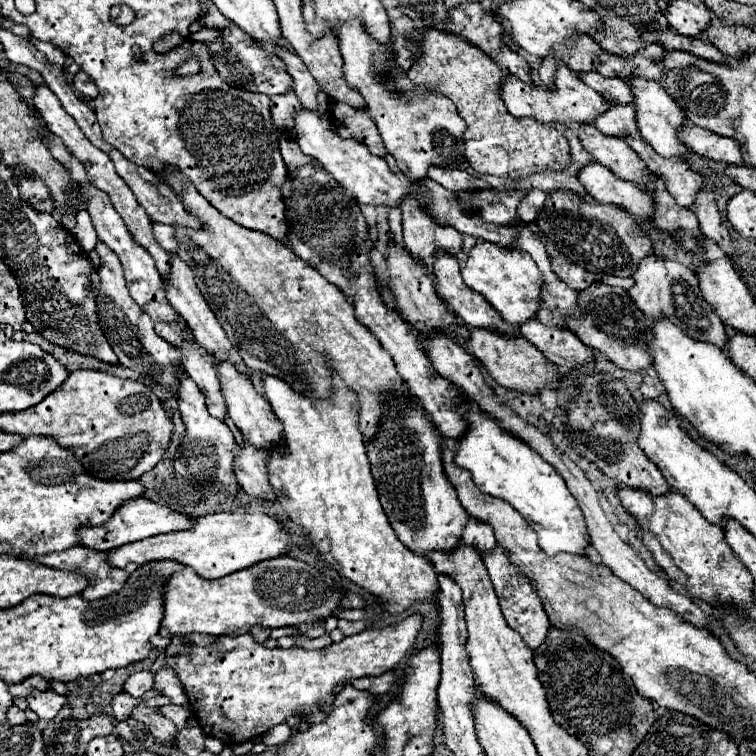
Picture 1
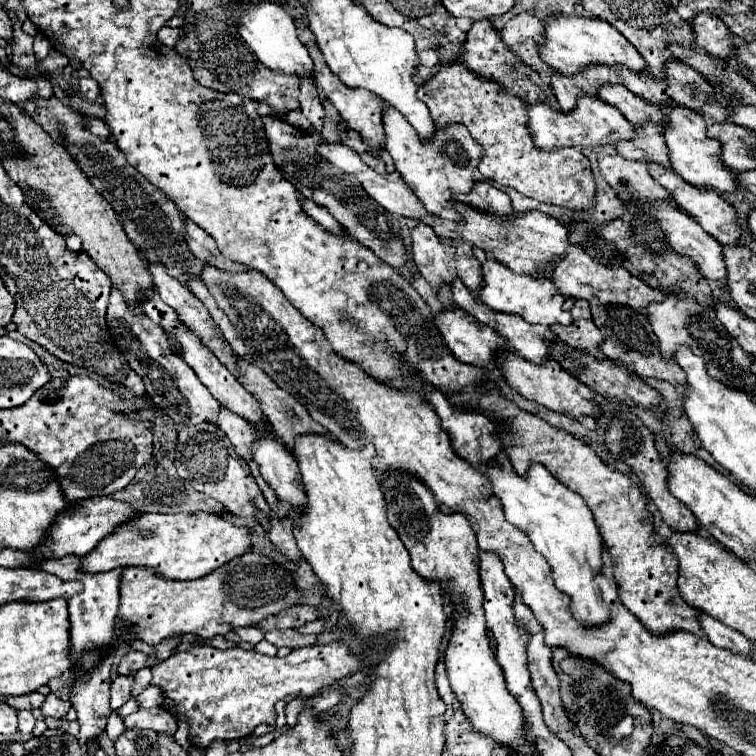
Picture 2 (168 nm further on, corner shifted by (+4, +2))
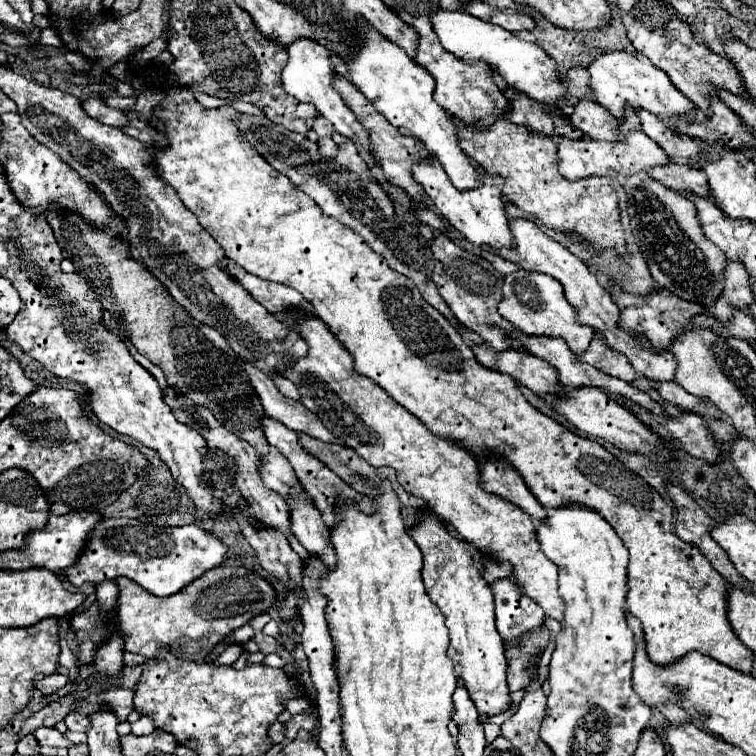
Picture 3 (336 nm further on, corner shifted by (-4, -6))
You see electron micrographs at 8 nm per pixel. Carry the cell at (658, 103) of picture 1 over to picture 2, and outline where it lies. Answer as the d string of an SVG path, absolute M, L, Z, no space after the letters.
M660 106L660 110L666 116L666 124L660 128L668 146L672 170L694 186L716 188L720 192L734 192L738 186L736 176L732 174L732 170L726 170L720 158L720 144L716 140L706 138L706 120L684 106Z

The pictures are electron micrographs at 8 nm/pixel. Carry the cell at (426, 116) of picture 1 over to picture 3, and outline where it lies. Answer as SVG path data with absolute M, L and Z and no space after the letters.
M428 158L428 160L414 166L414 178L416 178L416 182L422 184L426 196L434 202L434 206L450 222L450 226L454 230L458 230L472 246L490 246L494 250L512 248L516 242L512 238L512 232L508 226L508 216L504 210L504 200L502 200L502 190L500 190L502 178L490 176L486 172L482 172L482 174L484 174L482 188L460 192L452 186L450 178L444 174L444 170L436 162L436 158Z

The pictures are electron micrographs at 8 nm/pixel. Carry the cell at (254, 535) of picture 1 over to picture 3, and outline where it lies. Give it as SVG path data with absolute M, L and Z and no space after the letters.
M104 518L104 522L92 530L92 542L88 542L84 558L80 558L72 570L64 570L62 576L74 586L126 576L154 596L170 596L204 572L220 566L226 558L226 550L228 548L214 534L204 532L194 524L160 528L154 524L140 524L132 518Z

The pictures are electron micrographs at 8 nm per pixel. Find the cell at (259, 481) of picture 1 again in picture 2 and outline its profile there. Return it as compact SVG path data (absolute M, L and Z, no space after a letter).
M268 520L268 524L264 526L270 540L274 542L274 546L288 558L288 560L298 560L302 554L296 546L296 540L292 536L292 520Z

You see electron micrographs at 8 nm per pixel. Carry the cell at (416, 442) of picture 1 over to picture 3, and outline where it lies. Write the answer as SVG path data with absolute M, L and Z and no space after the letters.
M424 514L420 524L410 530L410 536L424 554L422 578L430 600L446 616L450 630L448 656L454 662L456 676L464 682L478 712L496 716L510 708L510 690L506 686L506 656L504 640L494 624L494 596L488 582L482 578L482 556L468 542L452 538L438 516Z

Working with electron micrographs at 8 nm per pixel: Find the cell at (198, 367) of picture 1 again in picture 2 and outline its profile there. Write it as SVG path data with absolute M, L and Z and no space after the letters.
M220 406L220 414L216 418L216 424L222 432L226 432L232 446L236 448L238 456L242 456L244 460L250 460L252 458L250 446L254 442L252 426L244 418L240 418L236 412L228 410L228 406Z

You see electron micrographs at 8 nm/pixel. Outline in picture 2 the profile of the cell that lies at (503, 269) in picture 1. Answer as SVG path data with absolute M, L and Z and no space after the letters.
M496 260L482 262L482 276L484 276L484 284L478 292L478 298L492 310L506 312L506 314L518 314L530 324L548 324L550 326L556 322L560 322L560 324L572 322L570 312L562 310L564 296L556 290L556 286L550 280L534 280L532 276L514 274L506 266L500 266L500 262L496 262Z

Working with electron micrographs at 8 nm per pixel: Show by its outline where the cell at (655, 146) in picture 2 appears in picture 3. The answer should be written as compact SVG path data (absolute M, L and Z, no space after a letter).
M670 162L666 166L652 168L648 174L670 190L694 192L696 196L704 196L704 198L708 196L708 182L706 182L708 178L704 178L702 170L694 170L690 166L680 166Z

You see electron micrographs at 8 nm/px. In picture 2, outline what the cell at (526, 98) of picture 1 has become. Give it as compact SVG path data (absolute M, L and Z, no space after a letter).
M582 94L576 100L576 108L570 112L552 110L544 102L526 104L526 110L528 110L528 130L532 134L532 140L538 148L544 150L554 150L564 146L586 146L586 148L604 144L612 146L618 140L628 140L634 136L634 126L624 118L624 114L616 106L610 106L596 96Z

